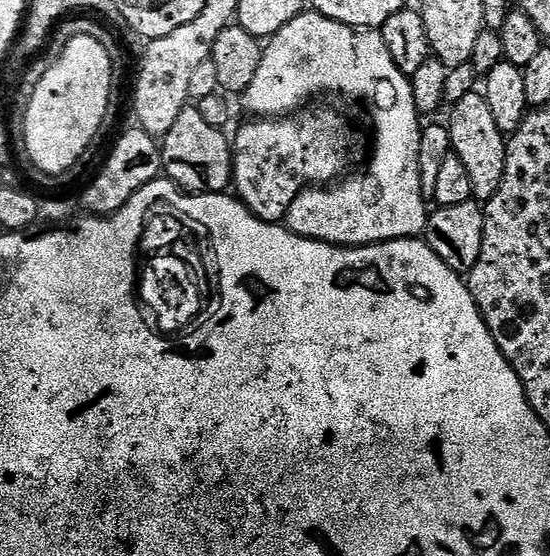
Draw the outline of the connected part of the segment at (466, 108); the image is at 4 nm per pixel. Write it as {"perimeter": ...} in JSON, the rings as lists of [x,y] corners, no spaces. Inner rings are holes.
{"perimeter":[[[472,92],[465,100],[454,103],[455,115],[449,121],[451,132],[451,149],[465,164],[469,171],[469,180],[473,182],[473,195],[480,203],[486,204],[501,188],[505,176],[505,160],[507,159],[507,144],[505,135],[493,121],[493,111],[489,109],[487,99],[482,93]]]}

